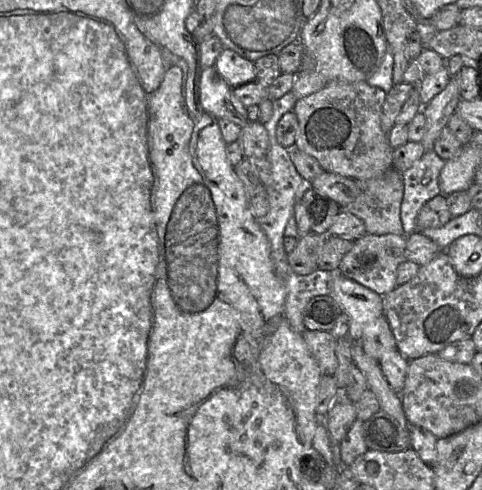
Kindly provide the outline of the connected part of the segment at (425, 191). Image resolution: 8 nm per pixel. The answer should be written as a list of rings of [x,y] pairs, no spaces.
[[[431,149],[402,173],[404,194],[400,217],[405,235],[416,231],[417,216],[421,208],[441,194],[439,175],[445,163],[445,160]]]

